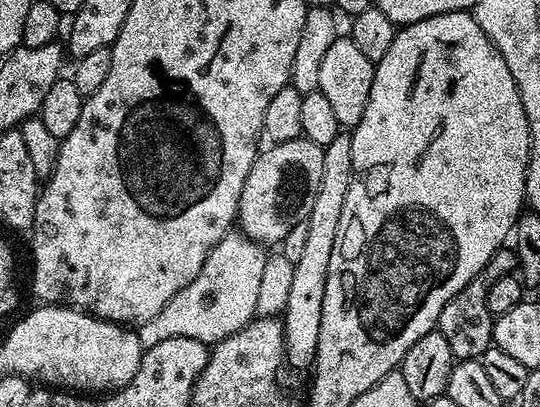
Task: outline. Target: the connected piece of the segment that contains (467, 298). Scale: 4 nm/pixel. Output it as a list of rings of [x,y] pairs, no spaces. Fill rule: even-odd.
[[[501,249],[496,251],[494,257],[490,257],[490,261],[486,261],[486,265],[482,265],[480,272],[462,290],[454,293],[454,297],[450,297],[450,301],[446,301],[440,314],[438,329],[450,345],[453,360],[479,359],[486,348],[493,346],[492,324],[494,316],[486,305],[486,293],[490,293],[490,285],[494,285],[494,281],[498,281],[498,277],[513,274],[517,267],[515,250]]]

